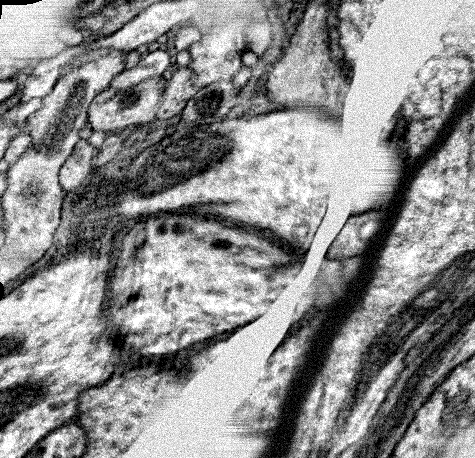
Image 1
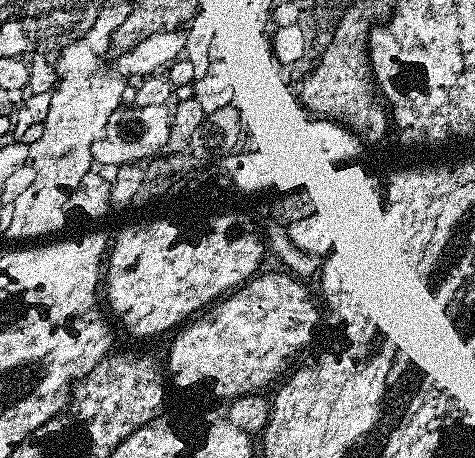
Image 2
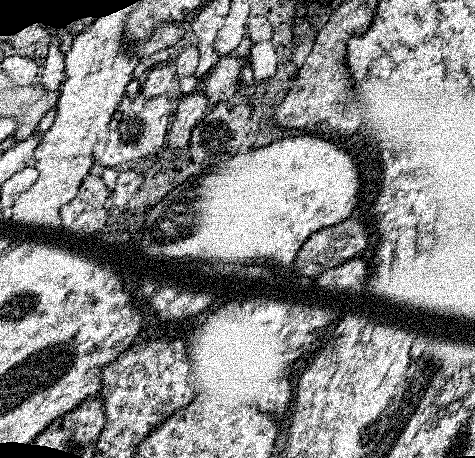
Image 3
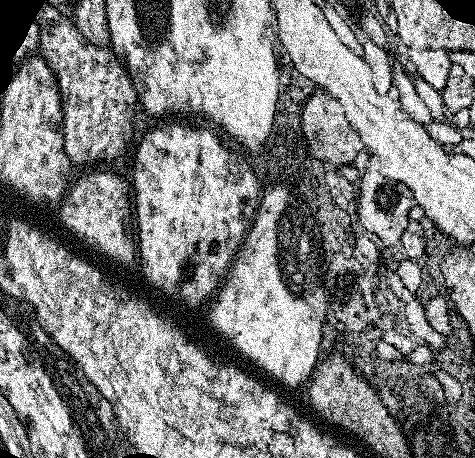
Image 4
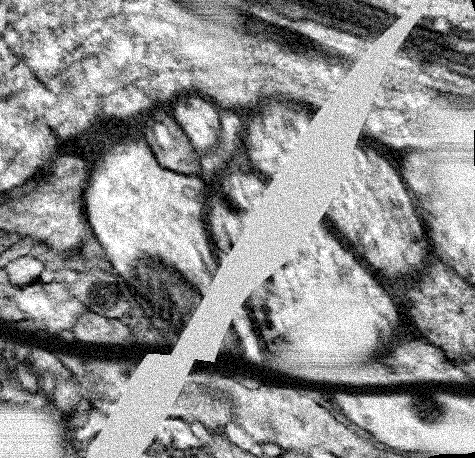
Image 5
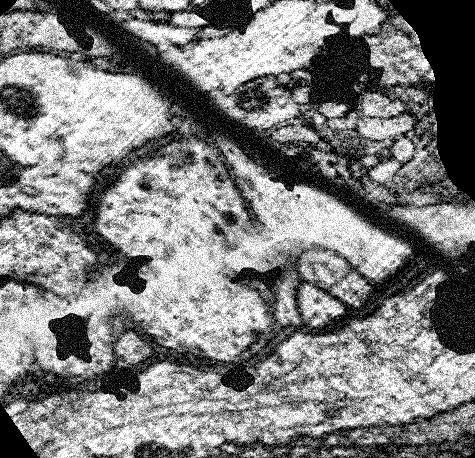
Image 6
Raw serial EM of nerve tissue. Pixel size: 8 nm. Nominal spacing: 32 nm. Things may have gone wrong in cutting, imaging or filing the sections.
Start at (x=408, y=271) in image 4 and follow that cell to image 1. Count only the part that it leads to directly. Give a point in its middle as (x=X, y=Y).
(x=186, y=35)

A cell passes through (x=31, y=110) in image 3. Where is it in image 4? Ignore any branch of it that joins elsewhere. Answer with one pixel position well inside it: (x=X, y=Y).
(x=433, y=102)

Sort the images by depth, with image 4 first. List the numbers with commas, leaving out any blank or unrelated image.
4, 6, 3, 2, 5, 1

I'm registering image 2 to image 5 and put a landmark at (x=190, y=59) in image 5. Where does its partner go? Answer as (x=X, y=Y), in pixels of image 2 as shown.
(x=412, y=202)

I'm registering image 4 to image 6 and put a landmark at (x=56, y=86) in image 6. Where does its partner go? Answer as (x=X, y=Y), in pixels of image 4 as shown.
(x=246, y=21)

